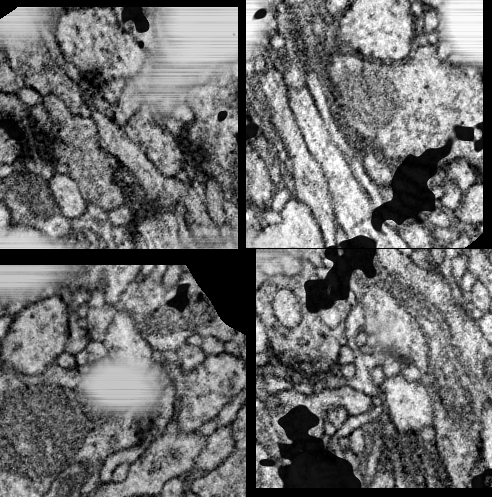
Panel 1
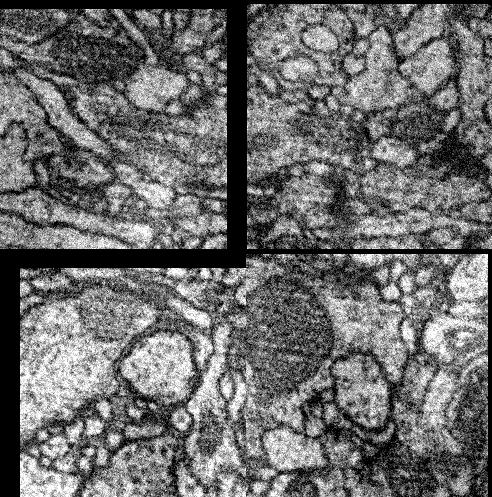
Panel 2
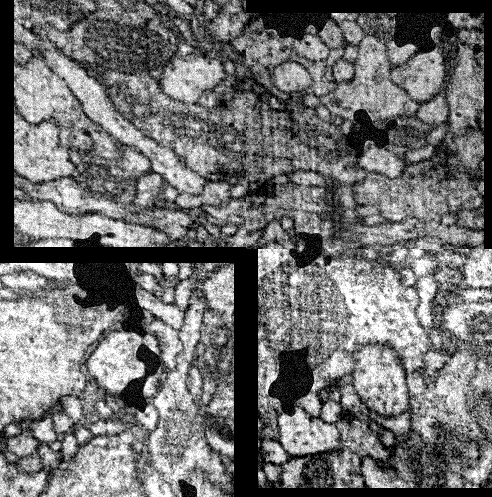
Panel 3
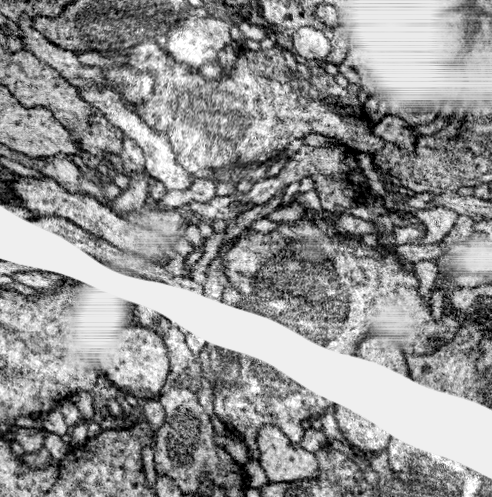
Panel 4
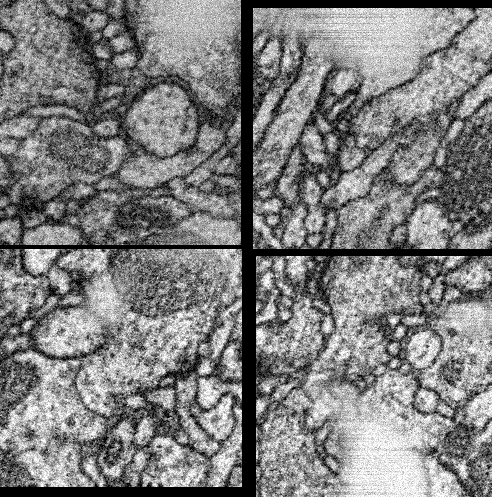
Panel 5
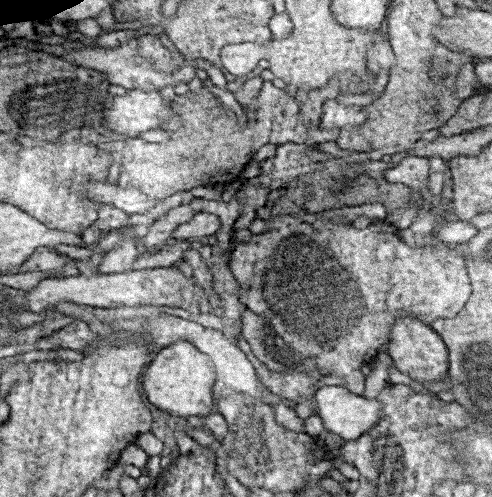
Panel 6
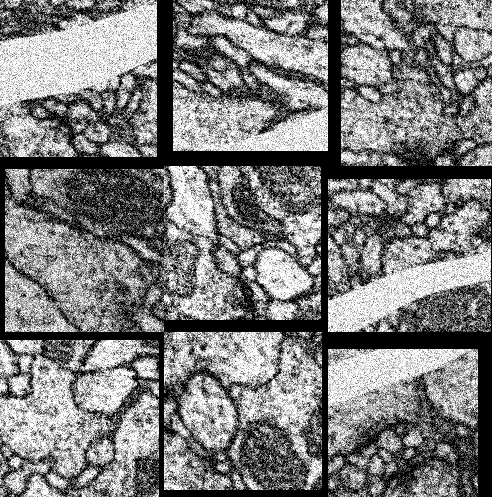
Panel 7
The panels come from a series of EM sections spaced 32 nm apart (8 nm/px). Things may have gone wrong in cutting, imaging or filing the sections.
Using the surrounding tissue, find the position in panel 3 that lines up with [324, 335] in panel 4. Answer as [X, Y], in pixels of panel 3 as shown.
[327, 345]

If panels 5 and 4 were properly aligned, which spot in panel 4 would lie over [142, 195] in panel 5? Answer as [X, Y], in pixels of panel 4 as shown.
[211, 372]

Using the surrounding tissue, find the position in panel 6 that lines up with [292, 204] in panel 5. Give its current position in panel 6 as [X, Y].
[181, 242]

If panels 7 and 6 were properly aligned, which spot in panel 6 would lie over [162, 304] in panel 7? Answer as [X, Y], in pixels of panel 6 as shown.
[127, 175]

